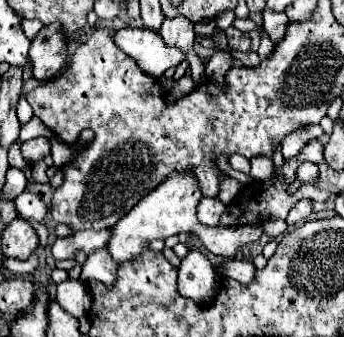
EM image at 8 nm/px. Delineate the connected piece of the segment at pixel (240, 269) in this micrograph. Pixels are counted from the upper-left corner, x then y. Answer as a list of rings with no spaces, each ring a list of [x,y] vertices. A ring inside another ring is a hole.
[[[230,258],[230,260],[222,260],[220,264],[216,264],[216,270],[226,276],[226,278],[234,278],[238,282],[252,282],[254,278],[254,264],[252,262],[246,262],[246,260],[236,260],[236,258]]]

